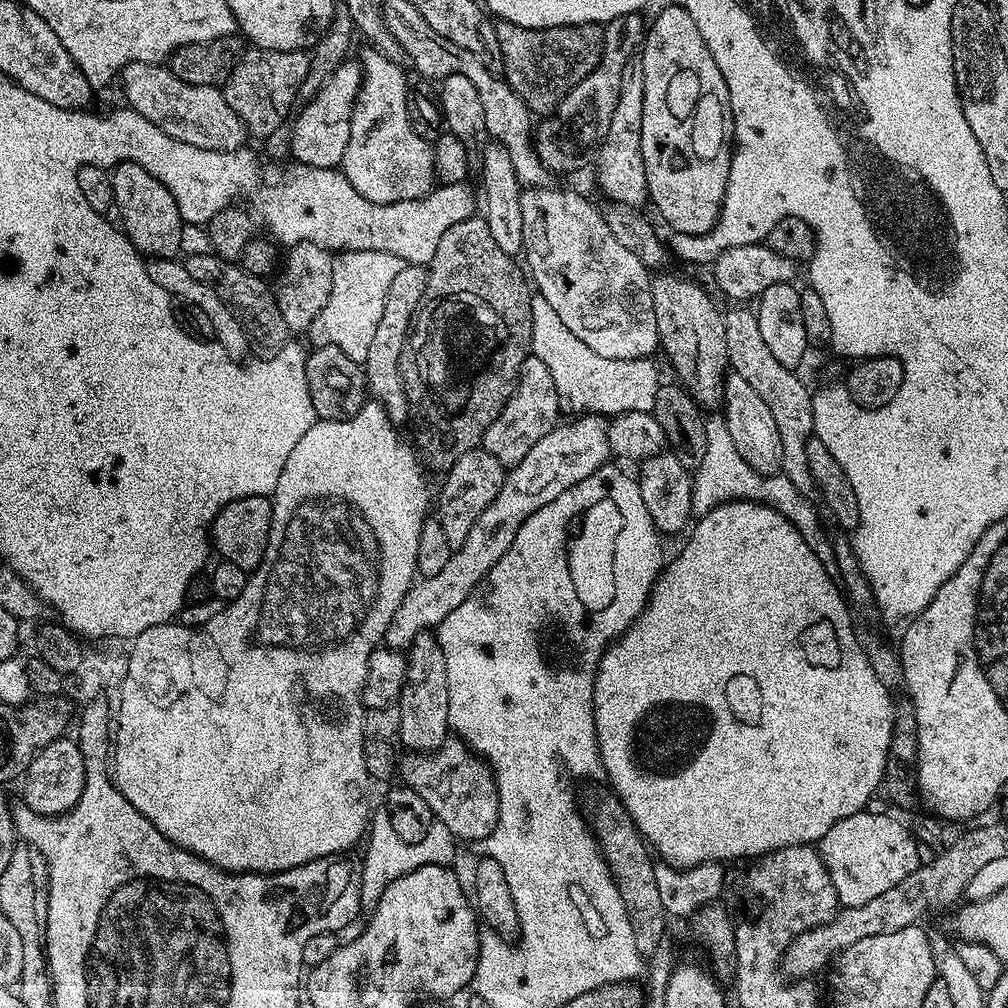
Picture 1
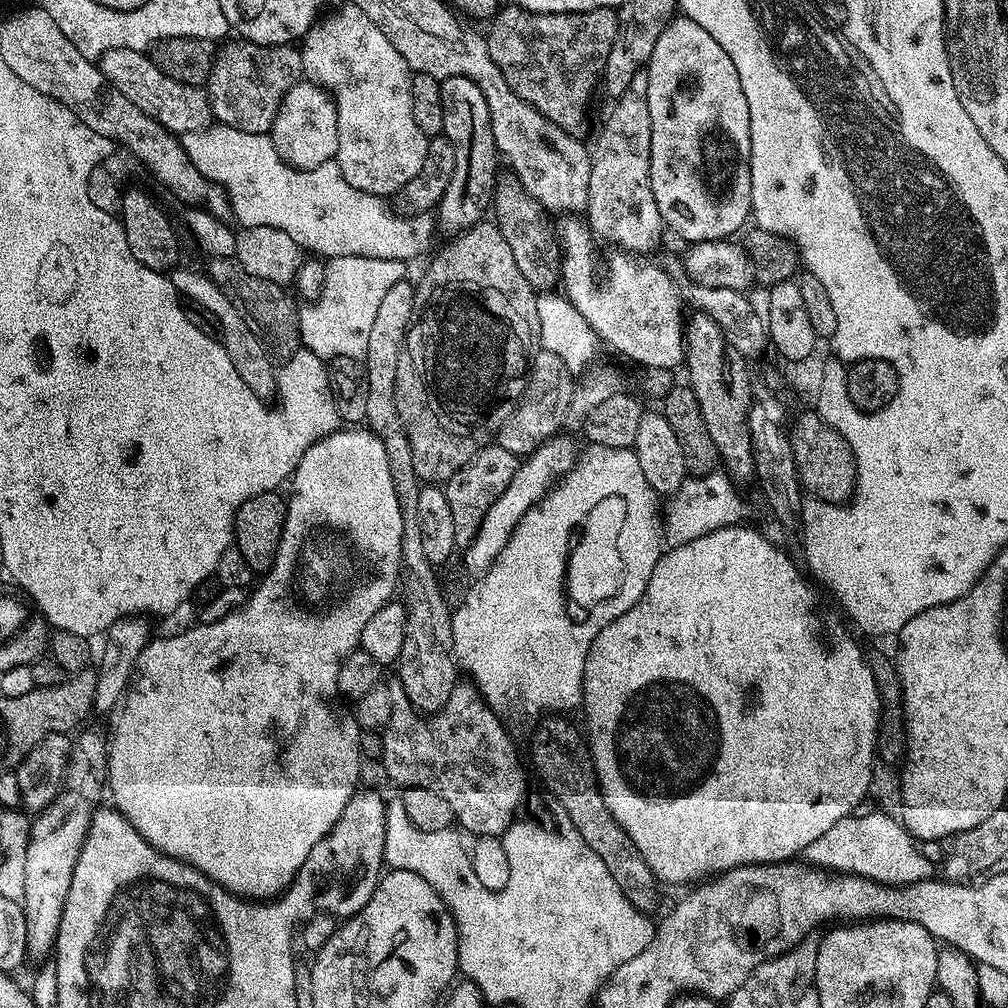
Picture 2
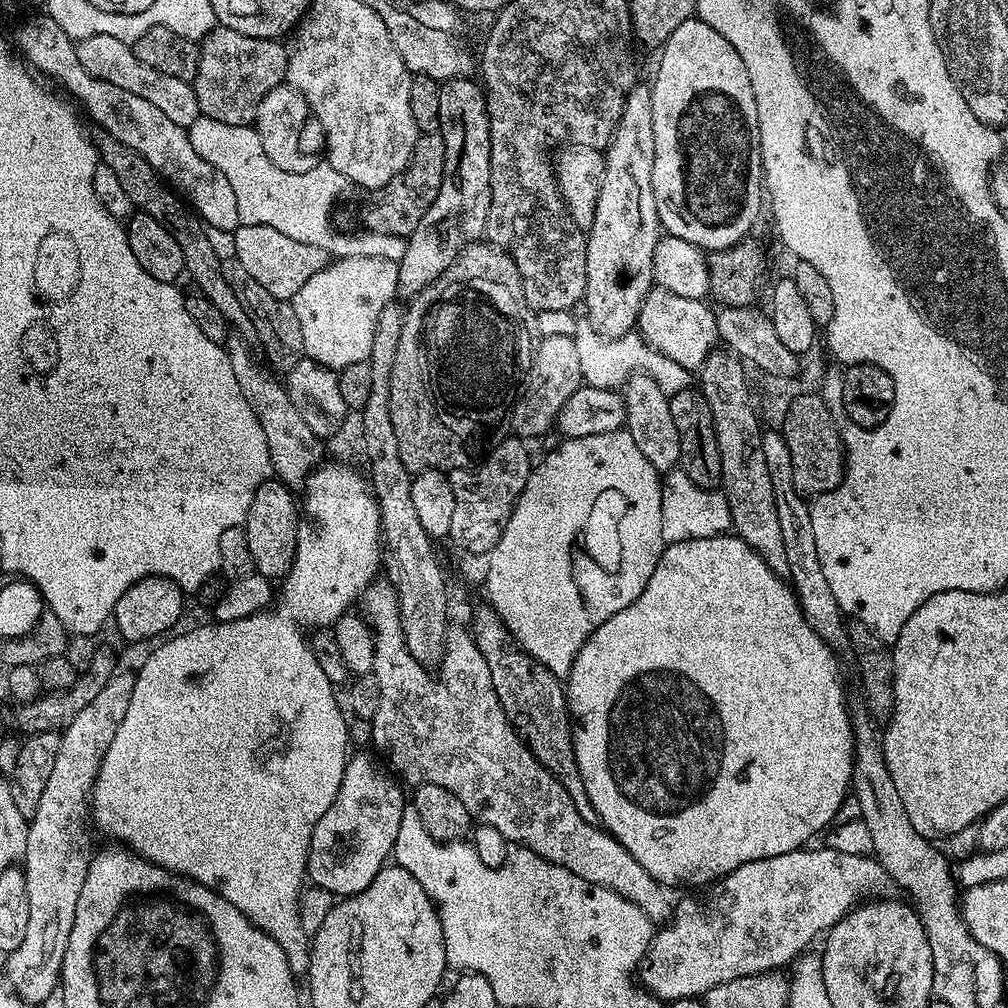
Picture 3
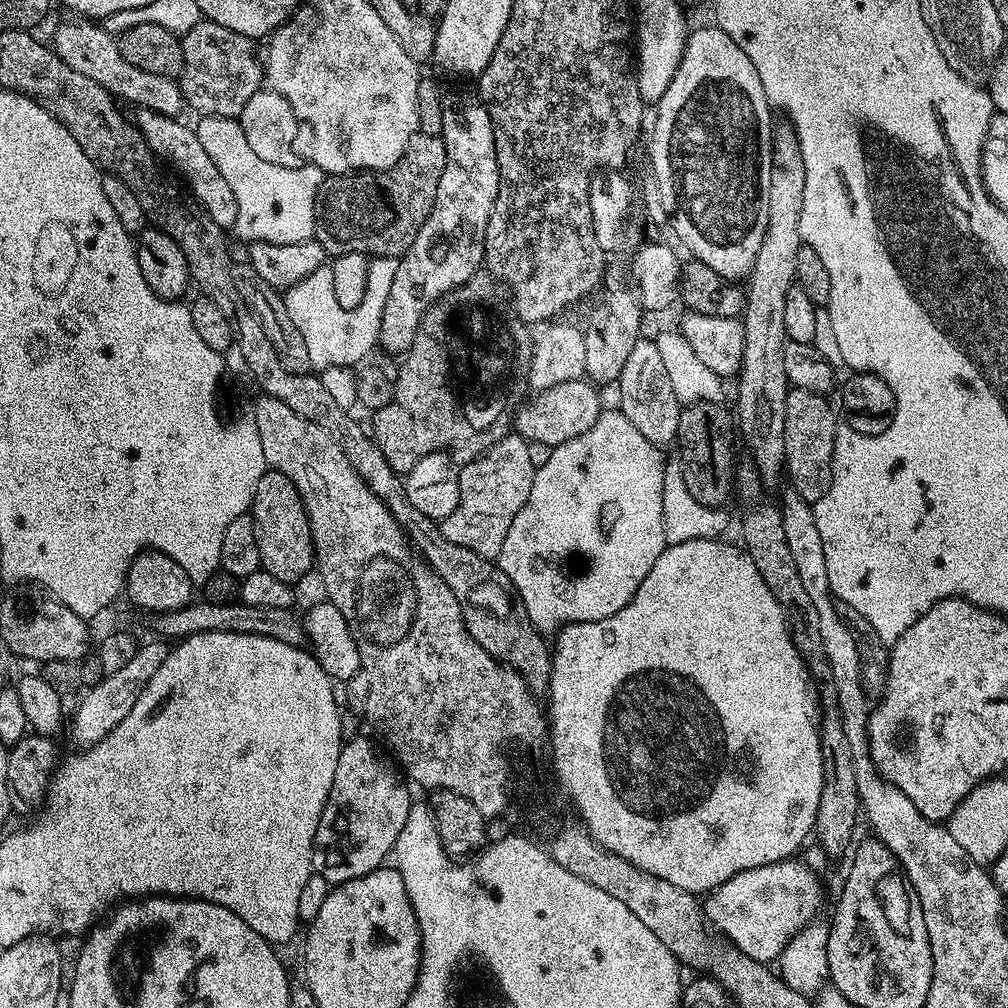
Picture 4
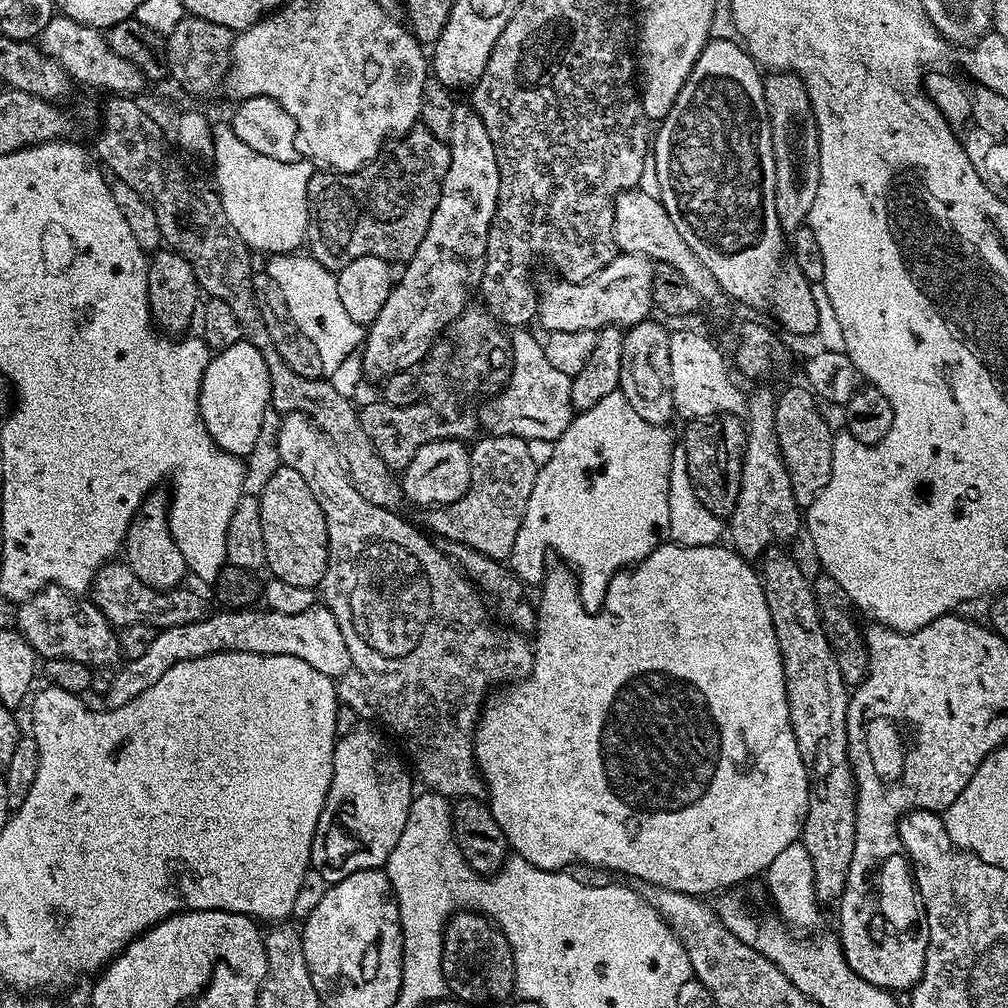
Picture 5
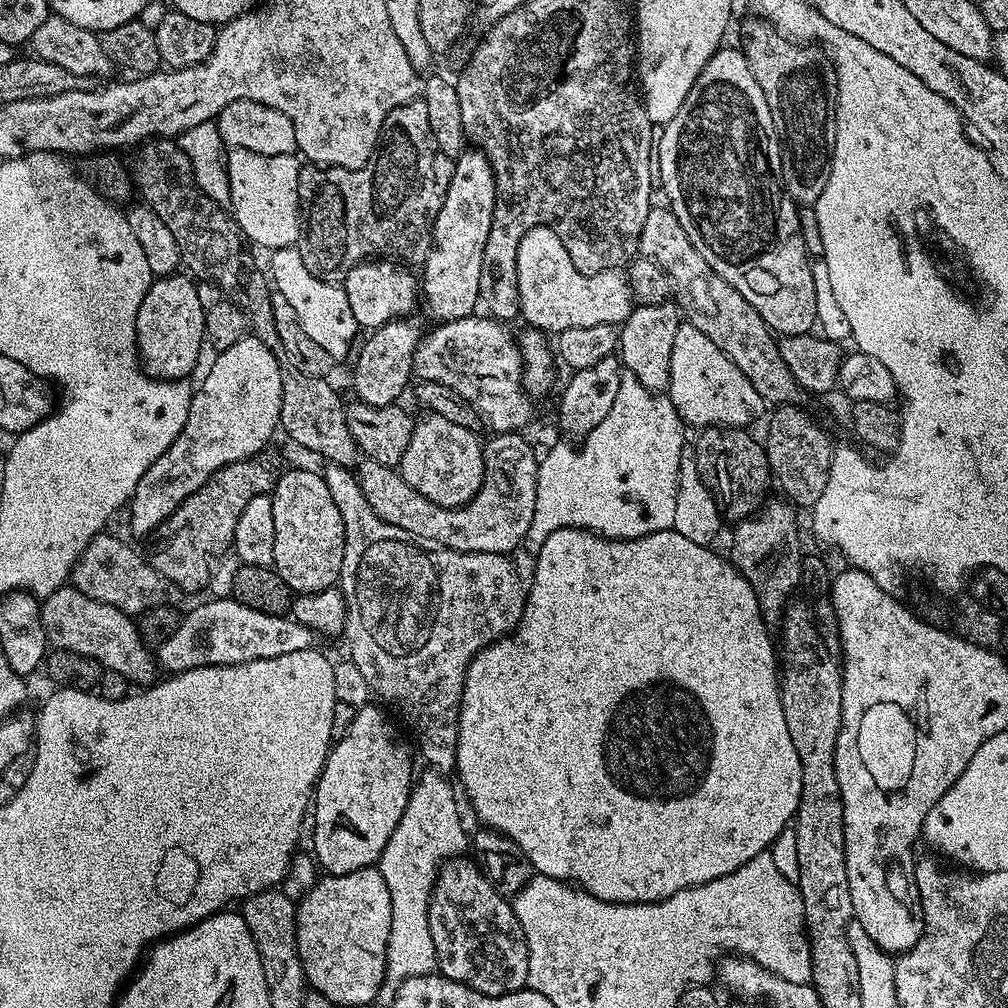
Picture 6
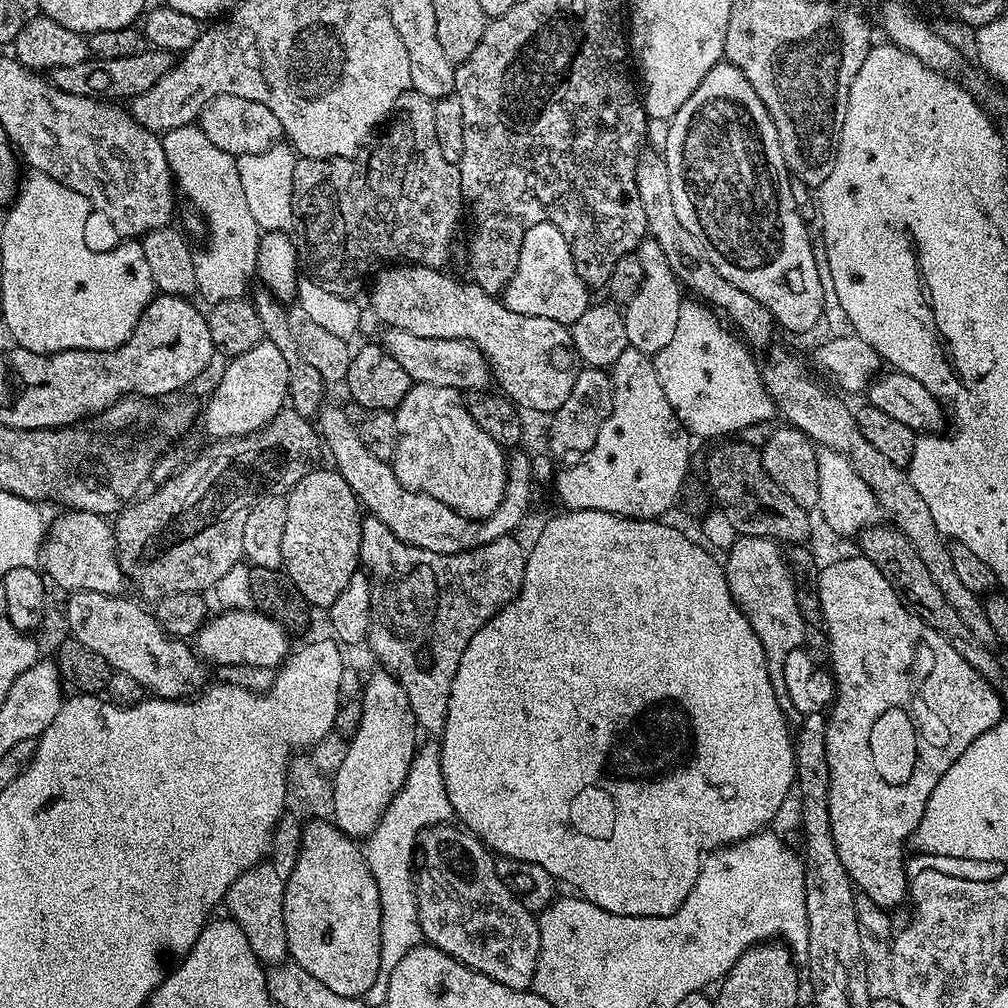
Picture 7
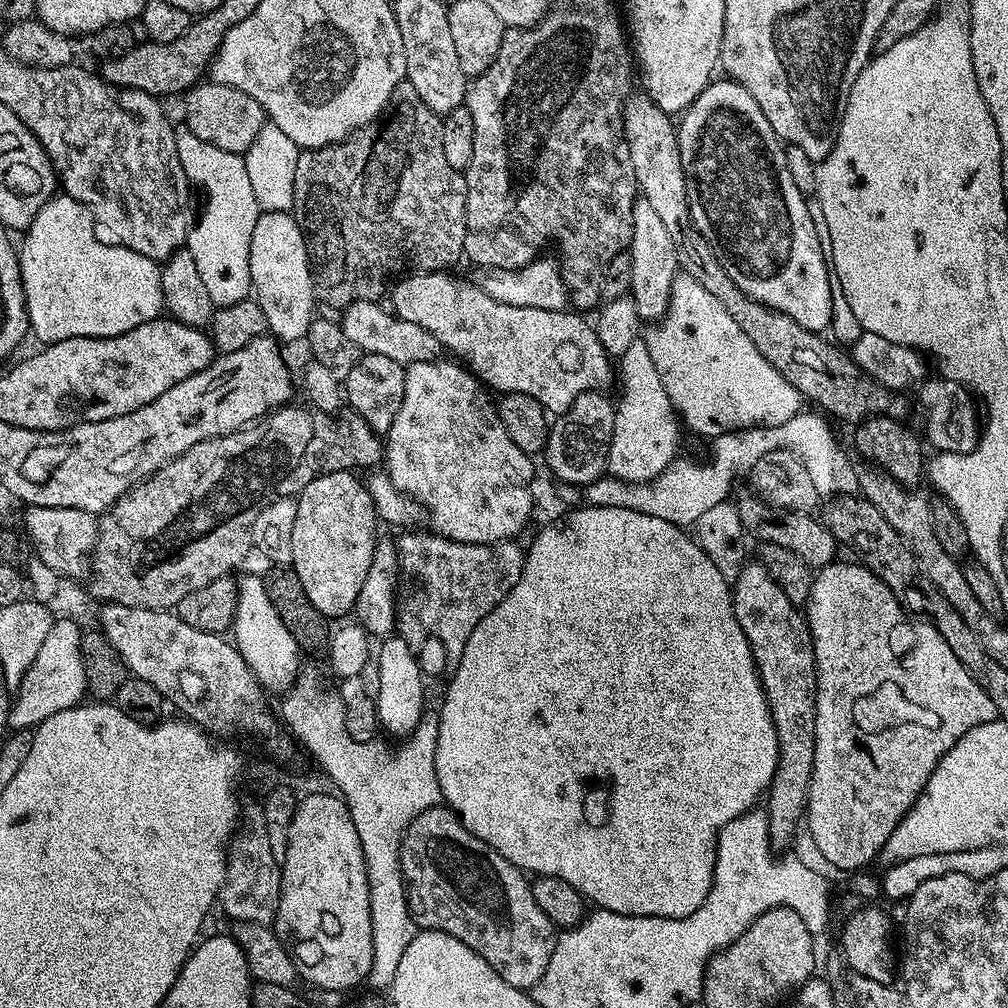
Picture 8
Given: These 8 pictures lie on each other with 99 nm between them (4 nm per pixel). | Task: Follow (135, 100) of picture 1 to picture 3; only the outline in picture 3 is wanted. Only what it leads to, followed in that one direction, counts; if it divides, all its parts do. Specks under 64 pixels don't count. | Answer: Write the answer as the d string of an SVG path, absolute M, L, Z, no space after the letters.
M94 34L94 38L86 38L76 44L76 57L78 62L82 62L82 70L86 70L86 74L94 74L94 78L102 78L102 82L110 82L121 90L130 90L130 94L138 94L138 98L146 98L146 102L158 106L158 110L162 110L166 118L178 122L178 126L187 129L201 116L191 83L182 78L170 78L170 74L158 74L158 70L138 62L131 43L110 38L110 34Z

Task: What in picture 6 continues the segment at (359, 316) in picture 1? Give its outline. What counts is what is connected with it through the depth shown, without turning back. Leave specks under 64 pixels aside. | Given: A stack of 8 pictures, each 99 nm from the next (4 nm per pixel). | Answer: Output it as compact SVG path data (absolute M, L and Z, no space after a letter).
M297 247L273 249L269 256L271 258L268 272L275 290L282 292L295 309L308 337L314 338L314 342L318 342L318 346L322 346L322 350L326 350L333 361L340 362L348 351L353 351L357 343L356 332L358 333L354 310L350 310L350 298L346 298L343 287L339 283L318 279L312 275L310 270L306 269L304 256Z

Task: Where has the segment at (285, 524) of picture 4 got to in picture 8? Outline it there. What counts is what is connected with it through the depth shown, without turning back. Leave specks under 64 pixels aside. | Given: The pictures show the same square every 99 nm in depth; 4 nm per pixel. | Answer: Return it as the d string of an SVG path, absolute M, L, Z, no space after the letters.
M352 470L323 472L314 482L310 482L295 497L296 517L294 518L294 534L290 538L292 559L290 567L298 574L298 582L302 582L302 590L306 590L306 598L314 602L314 610L318 610L325 618L344 616L353 611L358 602L358 594L365 585L366 574L369 573L370 562L373 561L378 532L378 517L371 494L363 479L359 480Z

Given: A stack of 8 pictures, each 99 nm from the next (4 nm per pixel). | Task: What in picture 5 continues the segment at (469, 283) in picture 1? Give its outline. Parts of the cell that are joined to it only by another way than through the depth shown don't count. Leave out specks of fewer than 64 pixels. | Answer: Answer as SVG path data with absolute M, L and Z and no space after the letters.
M469 306L449 326L446 338L437 340L432 349L428 351L426 398L421 398L405 408L395 408L383 402L368 404L365 408L361 407L358 415L362 422L362 430L366 430L366 434L370 434L370 442L374 442L374 450L378 450L378 454L382 454L382 462L386 462L388 468L403 470L406 466L410 466L410 458L414 458L414 454L418 454L418 450L422 450L422 446L426 446L430 442L438 442L439 440L464 442L471 439L468 437L480 426L478 404L472 401L472 395L487 380L497 386L503 385L512 371L512 366L512 342L509 333L505 331L500 321L495 320L487 308Z

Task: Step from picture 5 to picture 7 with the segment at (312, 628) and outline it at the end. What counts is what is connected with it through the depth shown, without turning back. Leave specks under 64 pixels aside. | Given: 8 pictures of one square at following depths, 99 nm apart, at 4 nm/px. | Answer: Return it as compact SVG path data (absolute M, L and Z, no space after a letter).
M255 610L221 611L205 620L194 637L194 651L201 660L212 664L229 664L232 668L272 668L290 655L289 633L278 622Z

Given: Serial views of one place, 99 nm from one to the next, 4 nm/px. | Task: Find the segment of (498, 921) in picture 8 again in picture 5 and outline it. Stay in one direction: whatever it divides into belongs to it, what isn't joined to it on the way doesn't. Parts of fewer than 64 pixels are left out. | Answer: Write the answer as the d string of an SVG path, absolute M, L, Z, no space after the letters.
M471 910L452 913L444 926L440 969L447 991L465 1002L488 1004L513 995L516 987L516 967L510 946L499 928L486 916Z

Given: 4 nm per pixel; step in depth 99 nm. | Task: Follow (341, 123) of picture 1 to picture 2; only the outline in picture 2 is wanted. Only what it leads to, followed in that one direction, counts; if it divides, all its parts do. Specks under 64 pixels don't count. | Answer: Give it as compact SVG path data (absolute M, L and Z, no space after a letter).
M304 78L300 83L290 86L286 98L278 106L278 114L272 123L270 133L274 150L292 168L322 166L328 160L336 159L338 150L338 114L336 102L324 88Z

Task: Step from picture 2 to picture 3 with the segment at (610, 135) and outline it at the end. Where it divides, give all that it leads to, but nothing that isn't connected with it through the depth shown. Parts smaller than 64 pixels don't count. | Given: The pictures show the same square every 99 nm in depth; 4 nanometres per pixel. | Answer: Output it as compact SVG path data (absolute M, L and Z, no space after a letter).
M637 82L629 90L622 118L618 118L612 141L603 153L605 174L592 224L586 230L586 290L582 308L596 333L617 337L633 331L644 299L653 291L654 250L662 235L652 185L654 110L652 89L647 83Z

